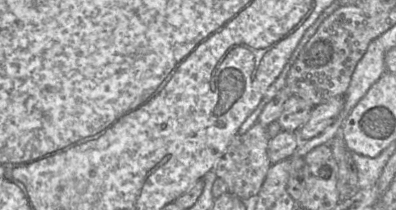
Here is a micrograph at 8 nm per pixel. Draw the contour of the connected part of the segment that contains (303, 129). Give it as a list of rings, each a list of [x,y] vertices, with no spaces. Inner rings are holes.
[[[341,96],[313,107],[309,119],[297,131],[300,140],[307,141],[323,133],[336,121],[343,105],[344,96]]]

